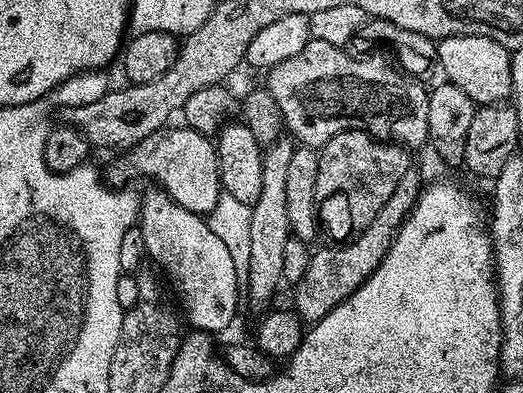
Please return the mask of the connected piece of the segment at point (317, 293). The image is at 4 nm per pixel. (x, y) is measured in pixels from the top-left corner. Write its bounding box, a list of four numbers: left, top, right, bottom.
[294,167,425,323]

